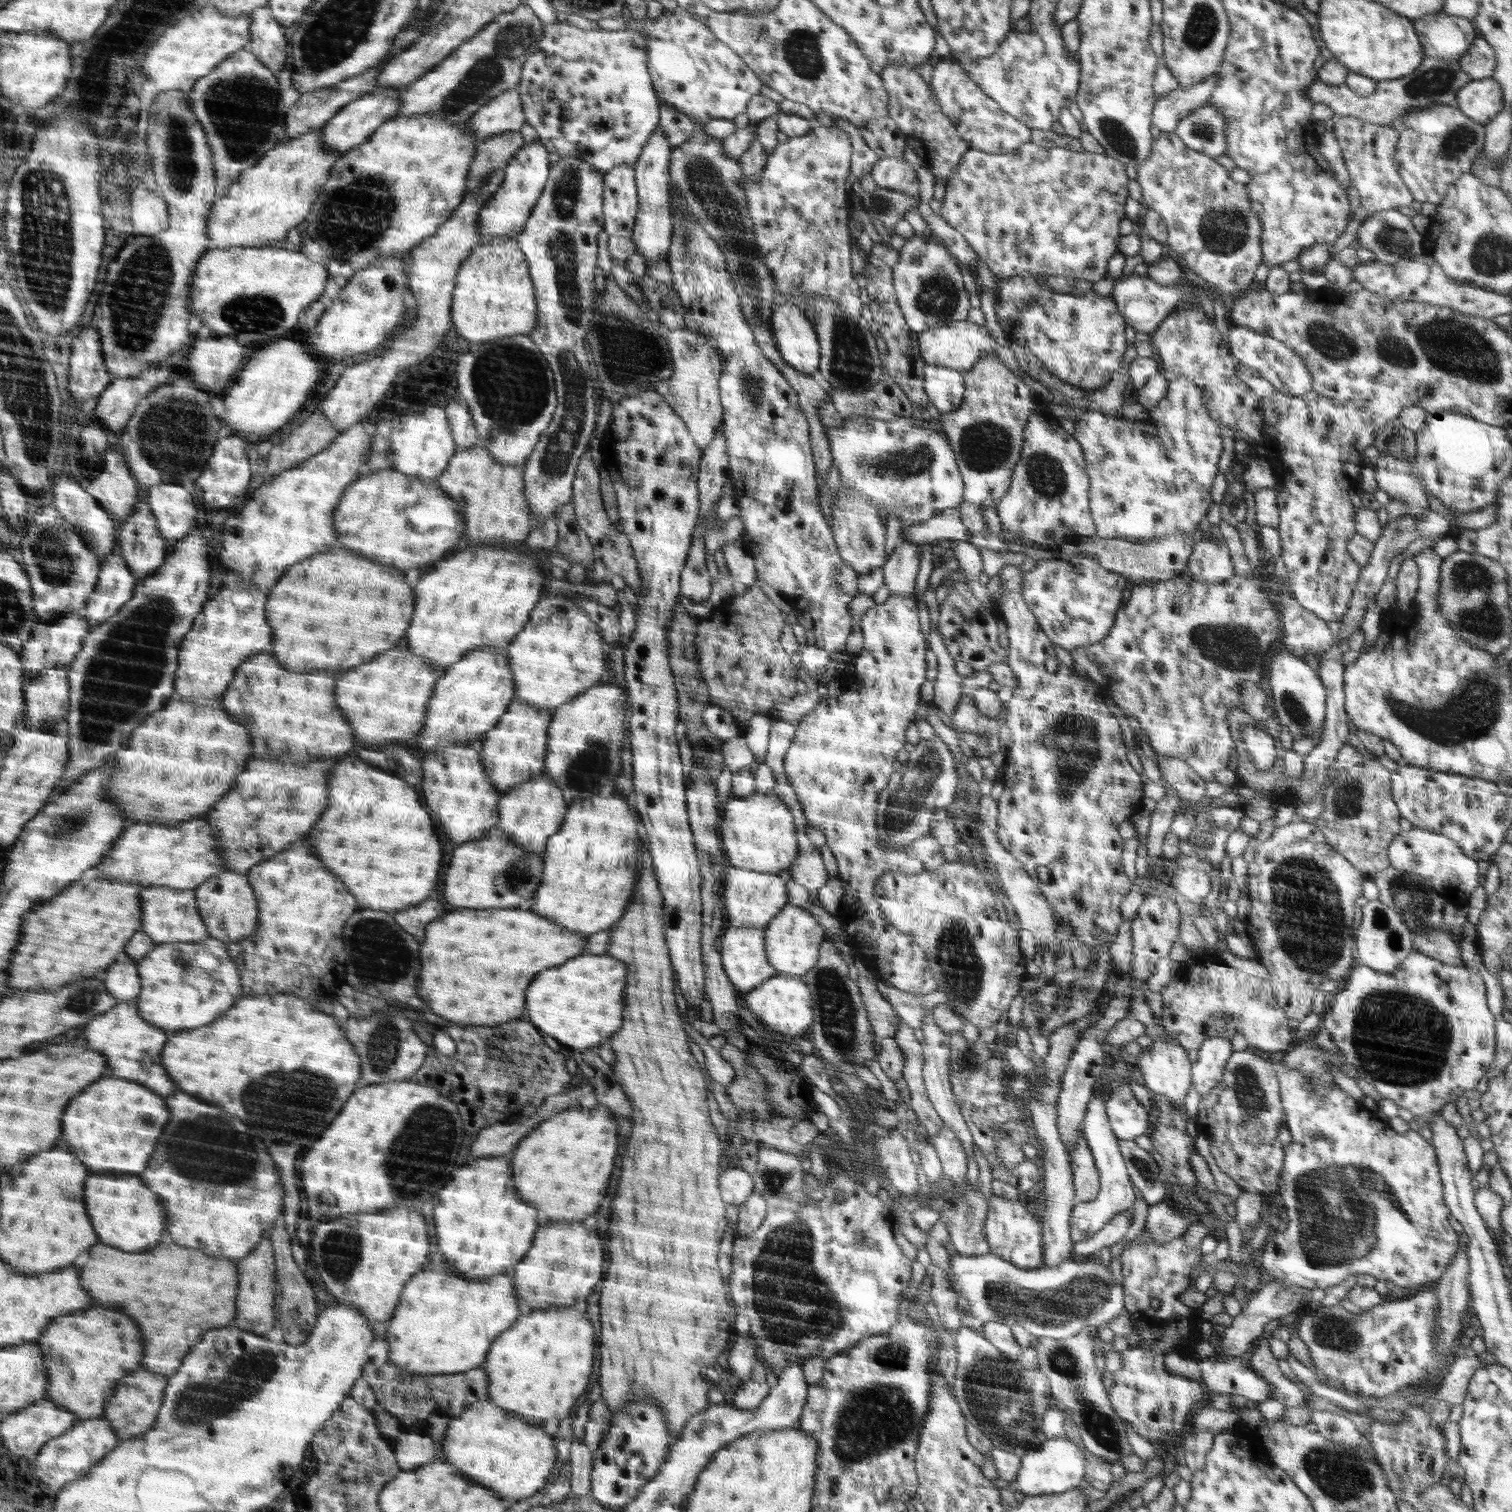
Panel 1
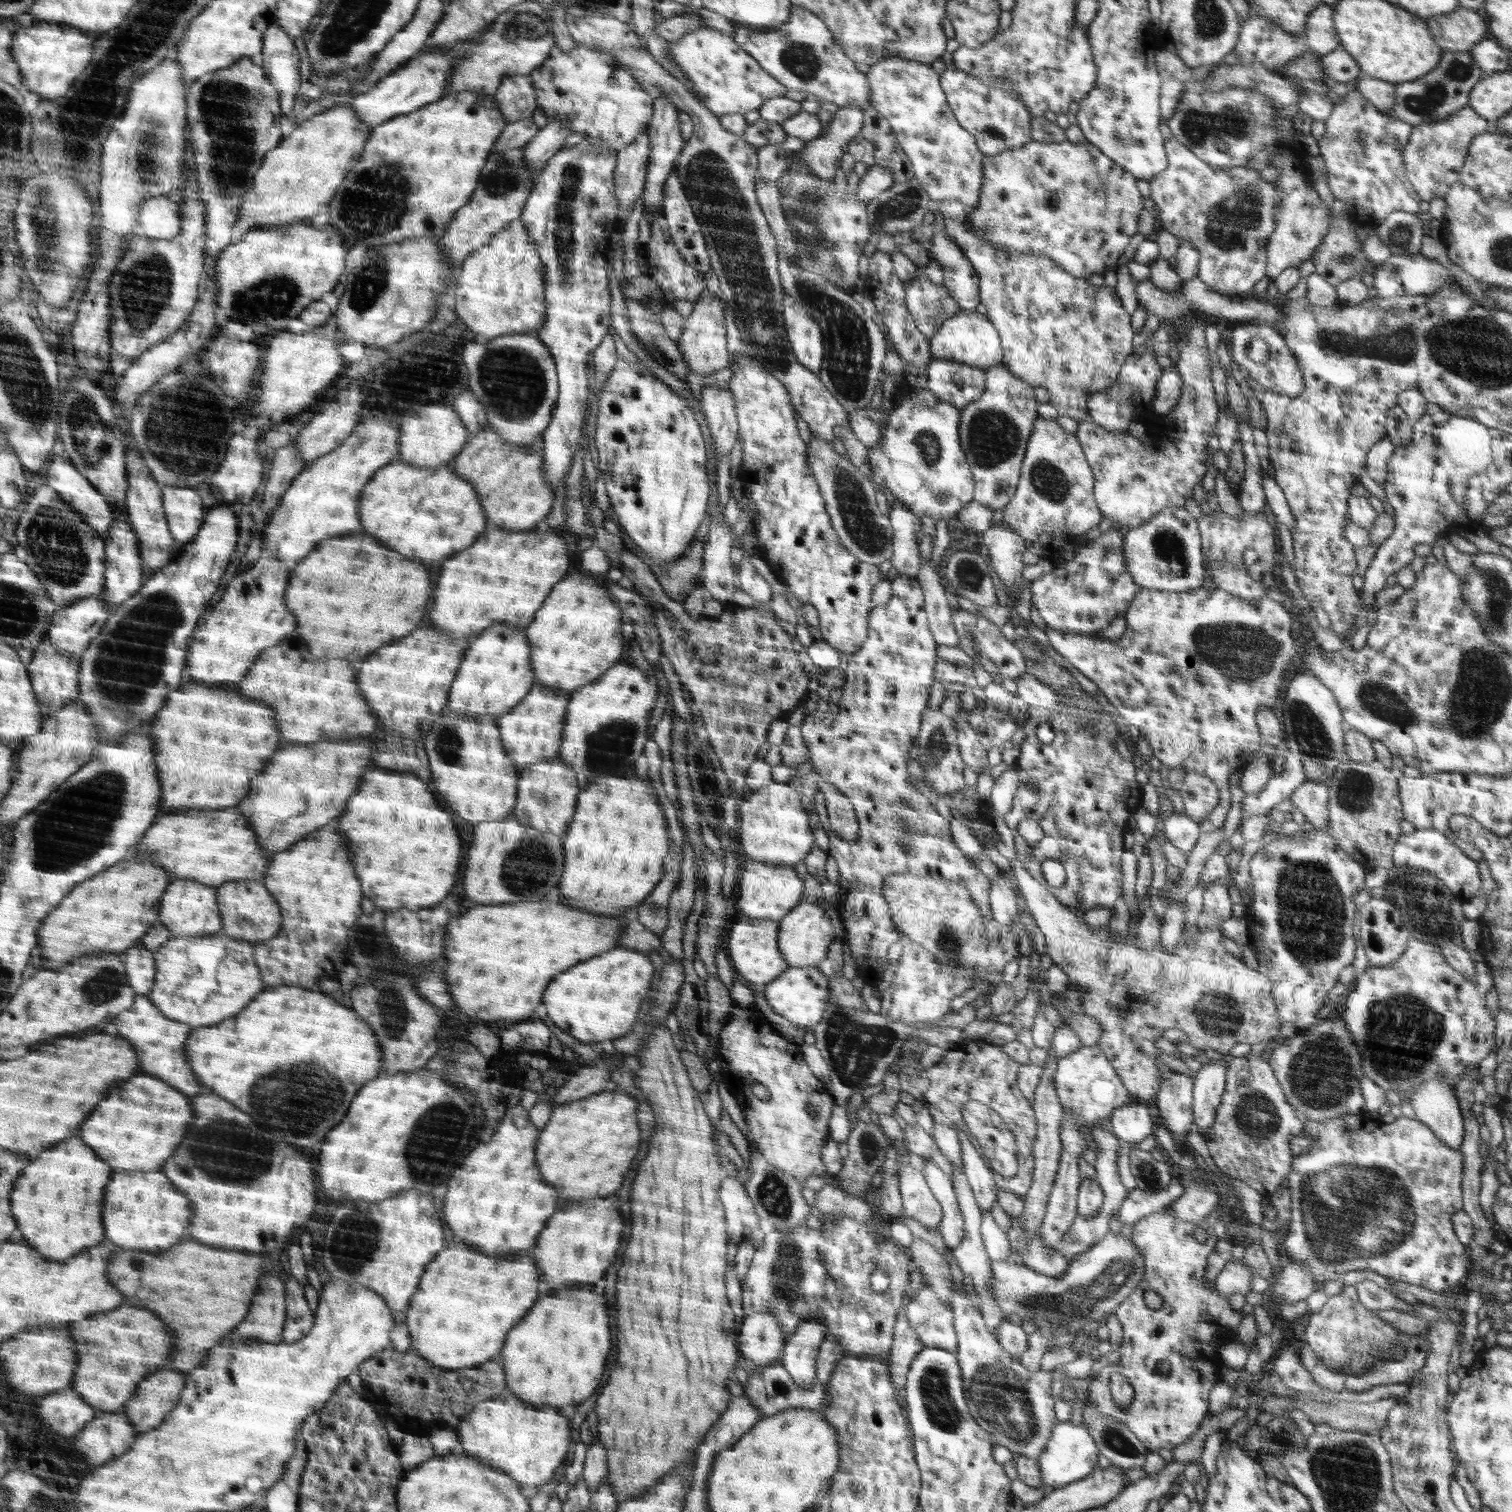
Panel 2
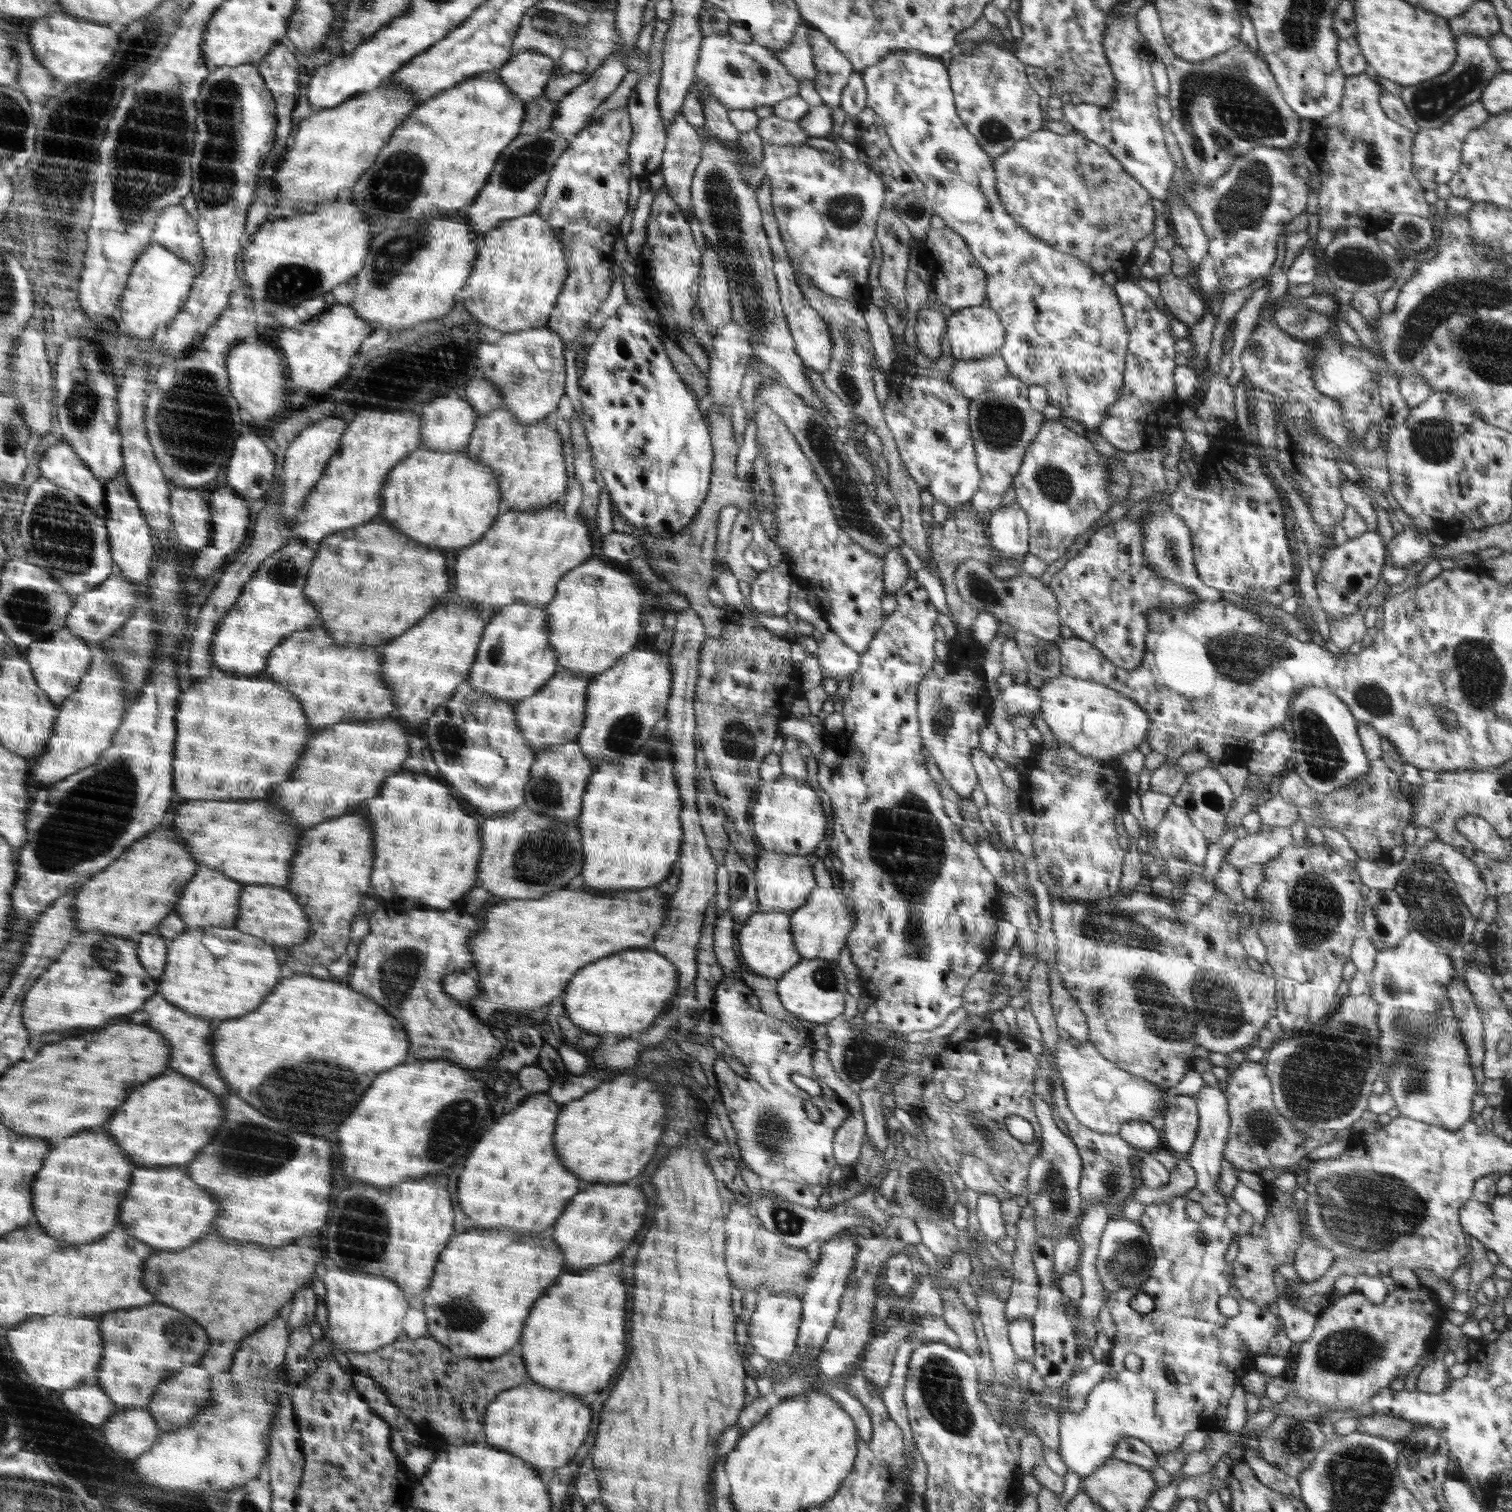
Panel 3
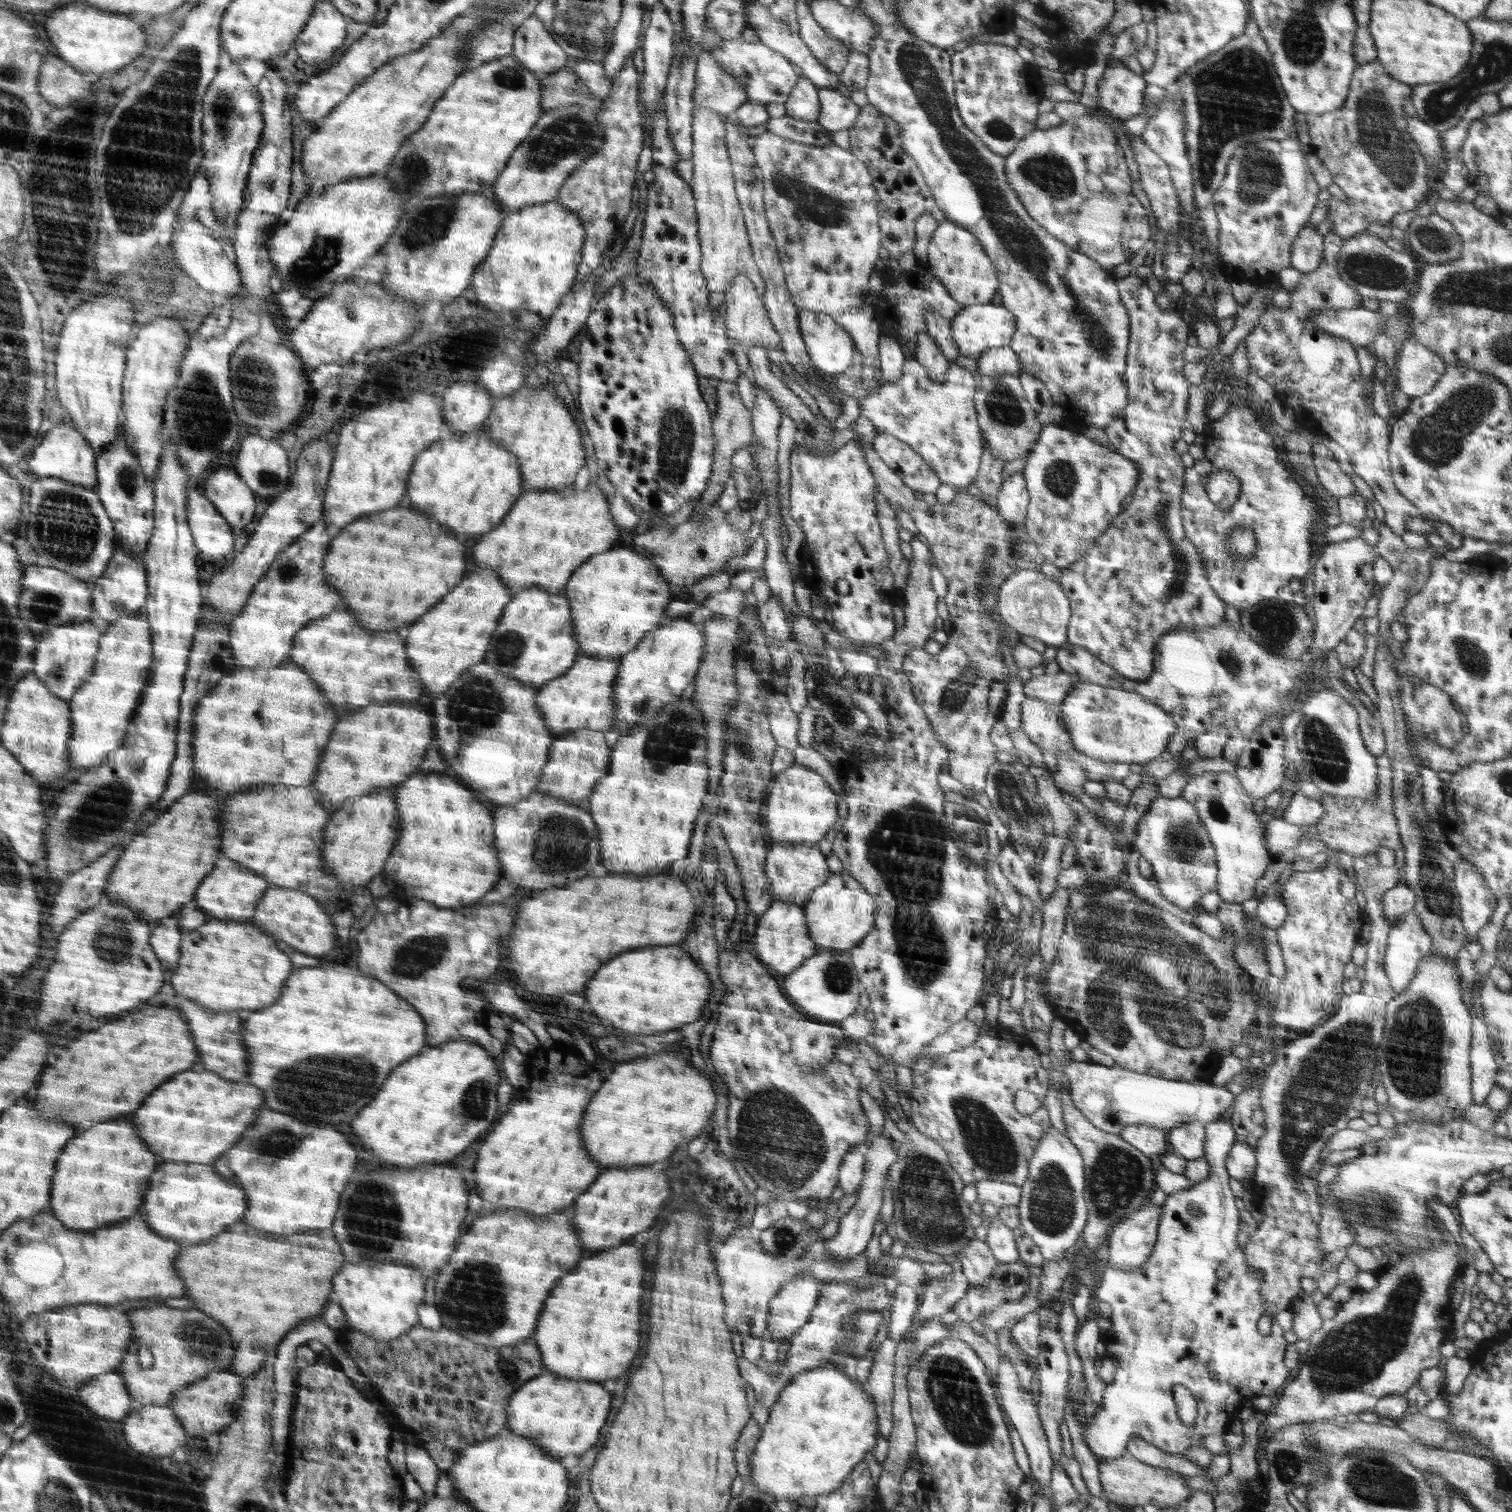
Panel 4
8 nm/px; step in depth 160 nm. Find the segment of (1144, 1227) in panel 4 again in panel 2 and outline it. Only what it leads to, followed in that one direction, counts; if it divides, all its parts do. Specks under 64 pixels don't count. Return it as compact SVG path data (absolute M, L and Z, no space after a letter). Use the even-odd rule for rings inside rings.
M1110 1230L1102 1241L1087 1252L1080 1254L1070 1263L1065 1273L1057 1277L1040 1274L1024 1265L1014 1263L1012 1260L991 1260L990 1268L989 1288L991 1288L995 1303L1004 1313L1004 1320L1012 1321L1011 1316L1020 1321L1030 1320L1036 1325L1037 1331L1066 1336L1078 1334L1087 1328L1103 1324L1108 1317L1114 1315L1116 1306L1120 1306L1120 1303L1143 1279L1144 1257L1142 1257L1142 1252L1138 1250L1138 1247L1132 1243L1132 1238L1128 1239L1122 1235L1122 1232L1116 1234Z

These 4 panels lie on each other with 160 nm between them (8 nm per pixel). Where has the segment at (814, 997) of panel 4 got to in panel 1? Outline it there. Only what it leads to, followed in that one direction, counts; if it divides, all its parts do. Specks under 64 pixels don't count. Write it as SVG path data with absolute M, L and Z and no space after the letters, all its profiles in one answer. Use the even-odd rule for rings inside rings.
M780 973L746 993L745 1008L756 1014L758 1020L769 1026L769 1030L779 1037L785 1039L787 1036L802 1036L802 1032L810 1028L810 1024L814 1024L814 999L810 988L800 977Z

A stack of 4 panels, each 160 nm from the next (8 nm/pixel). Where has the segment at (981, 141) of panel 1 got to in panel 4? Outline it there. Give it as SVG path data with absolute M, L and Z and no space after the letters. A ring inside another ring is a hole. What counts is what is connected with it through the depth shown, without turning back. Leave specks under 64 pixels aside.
M987 42L972 43L951 56L951 73L955 82L955 103L959 115L968 130L971 130L992 152L1009 155L1022 137L1036 129L1038 105L1043 98L1040 79L1034 67L1026 63L1016 49L1008 45Z

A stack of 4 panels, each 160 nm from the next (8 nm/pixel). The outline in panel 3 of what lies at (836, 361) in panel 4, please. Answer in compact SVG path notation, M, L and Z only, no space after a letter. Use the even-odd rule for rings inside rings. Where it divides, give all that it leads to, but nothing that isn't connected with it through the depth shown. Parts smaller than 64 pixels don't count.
M766 177L762 179L761 185L757 188L755 194L758 196L760 211L763 216L763 227L767 231L772 249L772 258L774 259L775 277L778 279L779 295L782 299L783 313L786 315L787 322L790 324L792 338L795 339L795 348L799 354L799 358L803 360L807 368L815 370L818 373L824 372L826 367L830 366L830 354L832 354L832 343L830 340L830 331L828 325L824 322L819 312L816 312L805 301L802 292L796 285L794 269L790 264L788 254L782 244L779 228L773 212L771 201L771 184L770 179Z

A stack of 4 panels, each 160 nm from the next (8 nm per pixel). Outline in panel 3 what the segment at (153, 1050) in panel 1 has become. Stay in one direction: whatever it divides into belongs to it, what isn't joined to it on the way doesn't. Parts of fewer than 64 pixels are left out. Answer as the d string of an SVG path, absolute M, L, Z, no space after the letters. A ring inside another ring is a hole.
M153 994L152 998L148 999L147 1005L144 1006L144 1012L148 1014L148 1019L143 1023L163 1034L164 1038L168 1038L168 1044L172 1046L172 1066L168 1066L172 1072L180 1072L184 1076L194 1078L196 1082L200 1082L200 1086L212 1090L212 1094L228 1094L224 1080L220 1080L220 1076L218 1076L218 1072L214 1070L214 1064L212 1064L210 1022L204 1022L198 1016L184 1014L183 1010L176 1008L174 1004L168 1002L159 994Z

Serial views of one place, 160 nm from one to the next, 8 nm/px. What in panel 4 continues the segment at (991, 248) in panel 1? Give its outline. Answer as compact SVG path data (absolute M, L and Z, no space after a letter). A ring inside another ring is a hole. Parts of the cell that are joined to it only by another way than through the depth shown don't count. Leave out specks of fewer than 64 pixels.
M1081 116L1080 118L1067 119L1062 122L1060 126L1046 130L1034 129L1030 134L1022 137L1022 140L1018 142L1016 148L1014 148L1009 155L1005 156L1004 168L1006 180L1015 190L1019 201L1023 204L1028 215L1048 231L1048 233L1052 234L1052 237L1060 240L1060 242L1064 242L1064 245L1069 248L1092 258L1092 260L1100 264L1102 269L1111 271L1120 264L1128 263L1134 256L1136 256L1137 252L1143 248L1146 242L1150 240L1151 212L1146 210L1132 193L1132 179L1130 178L1128 166L1126 165L1124 151L1122 151L1122 147L1120 147L1120 144L1118 143L1114 131L1110 127L1110 124L1107 124L1097 116Z

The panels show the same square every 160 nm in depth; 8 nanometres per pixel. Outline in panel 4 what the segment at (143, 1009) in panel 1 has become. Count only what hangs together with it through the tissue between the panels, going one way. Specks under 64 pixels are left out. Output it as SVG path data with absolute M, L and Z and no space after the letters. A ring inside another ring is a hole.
M207 920L202 926L185 931L180 943L178 968L173 970L172 988L177 994L196 1000L198 1004L212 1010L242 1010L252 1012L256 1008L266 1008L280 998L280 990L292 974L290 958L284 956L272 937L258 930L250 921Z

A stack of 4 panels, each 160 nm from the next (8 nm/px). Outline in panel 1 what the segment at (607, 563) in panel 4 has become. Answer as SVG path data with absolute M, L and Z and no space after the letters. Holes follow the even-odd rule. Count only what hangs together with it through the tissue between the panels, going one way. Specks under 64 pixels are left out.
M562 594L541 598L522 632L507 646L516 699L538 711L555 711L566 705L606 672L598 625L573 600Z

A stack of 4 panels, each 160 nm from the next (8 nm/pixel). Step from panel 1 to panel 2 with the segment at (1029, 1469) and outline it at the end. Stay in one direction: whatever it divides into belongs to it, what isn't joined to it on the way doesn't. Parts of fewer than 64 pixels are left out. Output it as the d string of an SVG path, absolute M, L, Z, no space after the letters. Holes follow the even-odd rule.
M1082 1419L1082 1422L1079 1422L1079 1424L1067 1422L1063 1426L1052 1429L1052 1434L1048 1439L1044 1452L1037 1460L1041 1482L1044 1485L1061 1488L1066 1484L1088 1476L1095 1470L1100 1454L1094 1439L1090 1436L1087 1428L1085 1428L1086 1425Z

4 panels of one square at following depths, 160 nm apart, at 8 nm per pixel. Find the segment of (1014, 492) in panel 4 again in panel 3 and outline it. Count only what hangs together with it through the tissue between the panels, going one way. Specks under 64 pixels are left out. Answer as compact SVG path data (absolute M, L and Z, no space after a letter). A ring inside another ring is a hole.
M1016 501L991 513L988 528L991 545L1003 558L1019 558L1029 552L1028 517Z

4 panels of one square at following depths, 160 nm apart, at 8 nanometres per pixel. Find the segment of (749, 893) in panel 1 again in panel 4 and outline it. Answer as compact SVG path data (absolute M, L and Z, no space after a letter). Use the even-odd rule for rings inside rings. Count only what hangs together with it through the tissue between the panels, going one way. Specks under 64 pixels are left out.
M807 841L796 845L774 843L767 852L766 875L771 882L771 895L774 901L783 900L804 906L814 890L827 881L830 870L827 856L820 851L818 843L809 844Z

